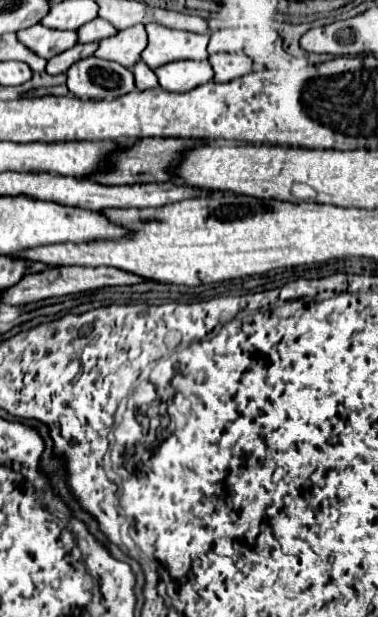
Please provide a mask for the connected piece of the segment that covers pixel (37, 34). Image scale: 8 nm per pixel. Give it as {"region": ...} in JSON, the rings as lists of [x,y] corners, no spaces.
{"region":[[[31,26],[17,32],[17,38],[29,46],[35,54],[39,54],[45,60],[51,60],[53,56],[61,54],[63,50],[69,50],[77,44],[77,34],[73,30],[53,30],[47,26]]]}

